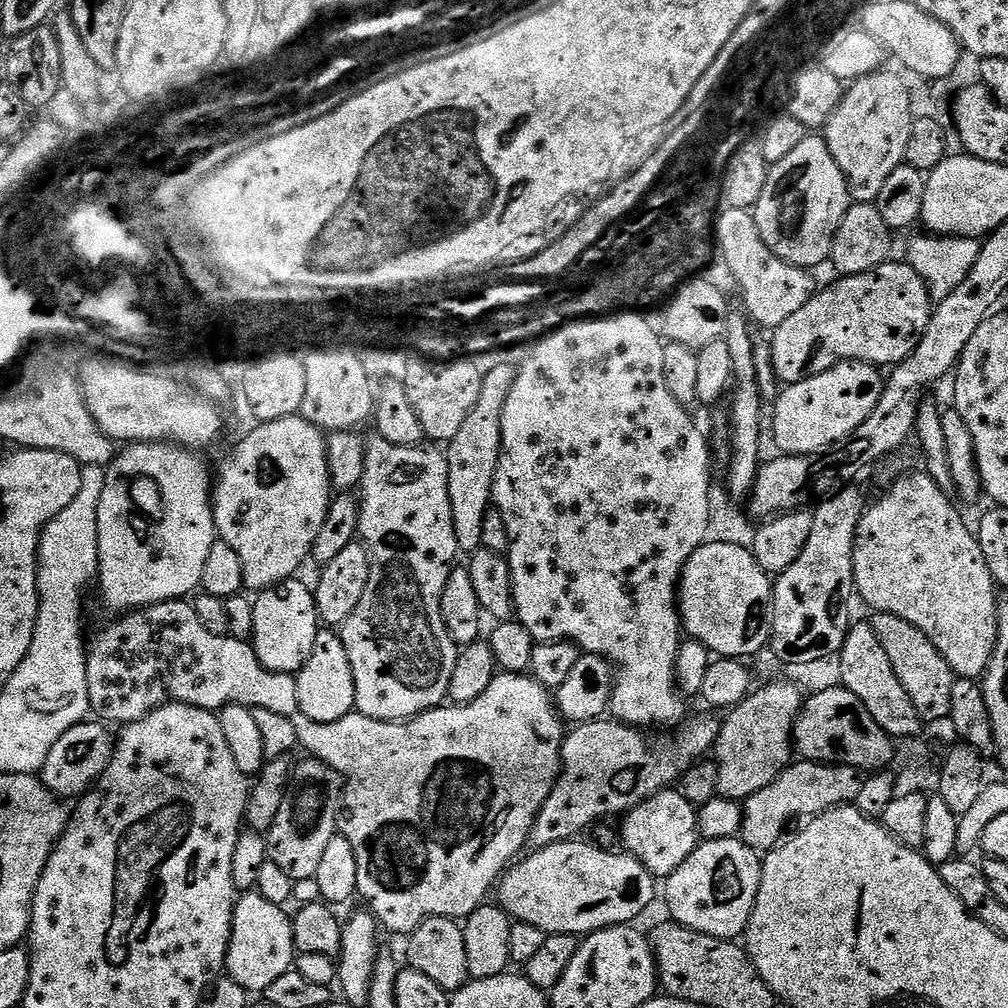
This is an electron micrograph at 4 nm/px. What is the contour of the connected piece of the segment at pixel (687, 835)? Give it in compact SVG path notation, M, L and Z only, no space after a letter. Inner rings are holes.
M665 790L654 794L646 802L630 809L623 817L624 825L620 828L620 840L624 843L623 851L636 857L638 862L642 862L642 866L646 866L646 870L650 870L652 876L666 878L674 874L674 870L678 870L678 866L682 866L682 862L686 862L686 858L694 854L696 845L701 843L700 830L696 826L697 811L697 805L686 802L686 798L679 790Z

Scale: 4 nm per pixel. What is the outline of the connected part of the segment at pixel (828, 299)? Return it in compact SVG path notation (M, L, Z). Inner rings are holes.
M907 262L880 264L866 274L840 276L837 284L817 291L802 306L802 310L790 314L782 326L771 333L773 370L785 385L797 384L811 376L822 374L844 360L861 360L863 364L895 366L901 364L918 346L922 334L932 317L934 301L928 293L926 282Z

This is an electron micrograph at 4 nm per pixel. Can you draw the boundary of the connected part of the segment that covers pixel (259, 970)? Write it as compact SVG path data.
M255 890L243 893L232 910L232 937L228 943L226 972L230 979L238 982L238 986L242 986L249 994L263 994L266 986L282 978L282 974L293 971L298 949L292 933L293 917L284 912L287 911L281 905L266 902L266 898L262 898Z

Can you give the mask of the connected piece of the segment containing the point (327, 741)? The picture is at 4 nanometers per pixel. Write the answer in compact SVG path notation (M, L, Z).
M181 598L179 600L163 600L161 604L152 604L148 608L141 608L139 610L133 610L127 614L121 615L113 624L108 624L96 637L91 637L90 643L87 645L86 651L88 653L88 665L86 666L86 678L88 679L88 685L90 686L90 706L92 712L95 713L101 721L107 722L109 725L116 724L115 726L123 726L126 724L133 724L138 722L142 718L146 718L154 710L158 710L162 706L167 704L189 704L190 706L198 706L199 708L206 708L209 710L219 710L224 708L227 704L237 704L243 708L261 708L262 710L271 710L273 714L282 714L286 718L290 718L290 722L294 722L294 730L296 731L296 738L301 749L305 748L309 757L321 760L322 763L328 764L332 769L336 771L344 780L344 791L342 793L342 808L343 811L348 811L348 817L341 819L338 824L339 831L350 842L350 846L354 846L354 858L358 858L358 896L362 901L365 900L367 911L371 912L376 917L379 927L387 930L389 928L392 932L404 932L403 934L410 934L415 930L423 920L429 920L435 916L445 916L451 920L457 922L463 921L470 914L474 914L474 910L478 910L480 905L485 903L489 899L488 891L493 891L494 885L499 881L500 877L504 875L506 869L525 851L524 847L529 847L532 839L532 827L534 822L538 818L538 814L542 810L542 806L546 802L546 798L550 798L550 794L554 790L556 785L556 779L560 776L560 752L564 748L564 738L566 735L566 724L562 719L560 710L556 706L553 693L549 689L542 687L540 683L532 679L531 675L521 674L518 672L505 672L501 671L496 674L493 680L490 682L486 690L474 701L470 701L468 704L457 704L455 706L441 706L439 708L431 708L429 712L424 712L420 716L415 716L413 720L405 720L403 722L393 722L390 720L375 720L374 718L366 718L361 712L353 710L348 716L338 718L338 722L314 722L310 718L306 718L306 714L300 712L298 706L298 686L296 685L295 675L291 672L271 672L266 670L266 666L262 666L262 662L258 662L258 654L253 650L251 643L248 640L236 640L231 634L227 636L219 636L218 634L210 634L210 630L206 630L206 626L202 626L202 622L198 618L195 607L187 599Z

